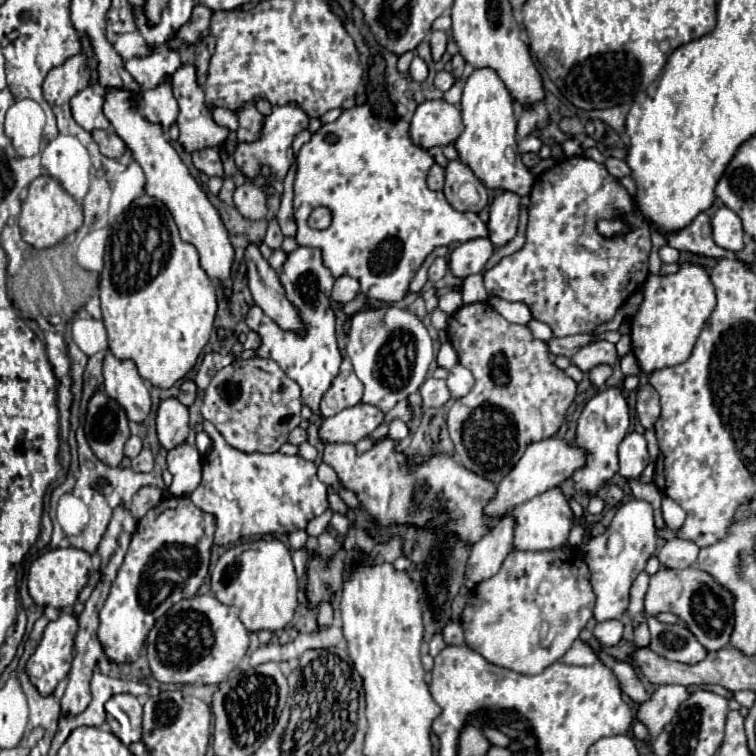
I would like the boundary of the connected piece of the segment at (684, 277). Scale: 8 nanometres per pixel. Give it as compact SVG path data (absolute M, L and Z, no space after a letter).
M687 263L673 275L649 275L645 281L643 303L631 321L631 343L641 371L649 375L661 367L685 363L713 307L715 291L703 267Z

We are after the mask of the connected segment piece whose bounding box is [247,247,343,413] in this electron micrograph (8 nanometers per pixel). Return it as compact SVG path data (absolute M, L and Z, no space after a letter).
M297 247L293 253L289 253L283 265L281 283L287 291L287 299L299 309L299 315L307 325L307 335L299 337L293 331L279 329L277 323L273 323L257 305L251 307L247 315L247 325L249 329L257 331L263 339L261 347L257 349L257 355L273 359L287 373L287 377L297 381L301 387L303 403L313 413L319 413L319 401L323 393L329 389L331 381L337 377L339 365L343 361L335 339L335 315L329 315L329 297L335 277L329 275L329 269L323 265L321 251L311 247Z

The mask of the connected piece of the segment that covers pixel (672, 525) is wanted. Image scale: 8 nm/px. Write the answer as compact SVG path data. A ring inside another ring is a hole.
M663 497L663 503L661 503L661 511L663 511L663 519L665 519L665 525L669 529L679 529L683 523L685 523L685 517L687 513L681 509L679 503L675 503L673 499L669 497Z

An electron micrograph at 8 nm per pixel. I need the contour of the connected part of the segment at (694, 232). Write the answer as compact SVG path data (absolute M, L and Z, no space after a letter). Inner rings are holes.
M699 213L691 225L681 229L679 233L667 235L667 243L675 247L677 251L689 251L695 255L703 257L715 257L715 259L735 259L733 251L721 249L713 241L713 231L711 231L711 219L707 213Z

